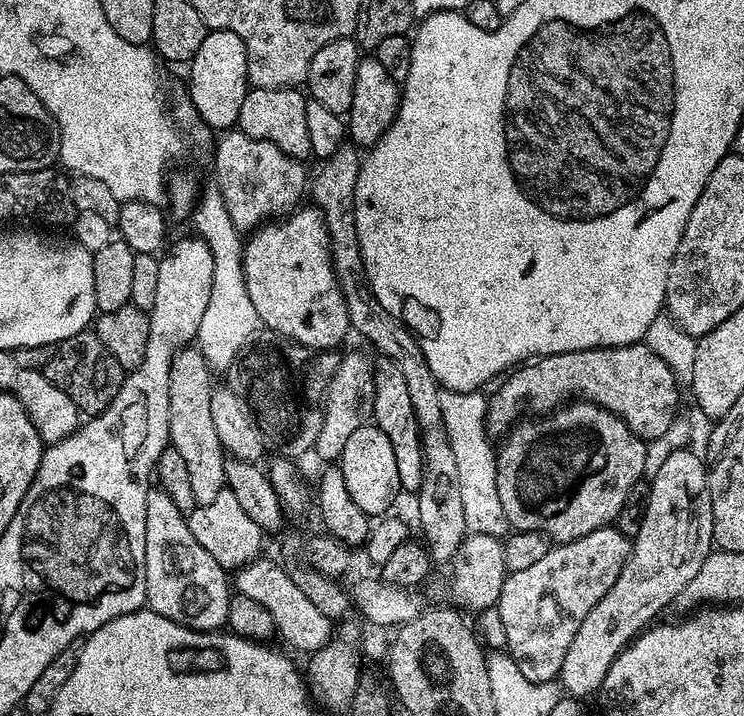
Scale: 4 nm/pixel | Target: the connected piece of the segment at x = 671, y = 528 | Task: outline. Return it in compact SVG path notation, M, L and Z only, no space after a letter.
M687 447L679 448L677 452L671 452L666 458L666 462L662 462L662 466L658 466L658 470L651 473L650 487L648 490L647 503L644 505L644 517L641 518L640 529L631 541L630 551L626 562L622 566L622 570L618 574L618 578L614 582L614 586L610 586L610 590L606 590L606 594L602 594L602 598L598 602L598 606L594 606L594 610L590 610L590 614L586 614L586 618L582 618L582 626L578 626L578 634L574 634L574 642L570 642L570 650L566 650L566 658L562 658L562 666L558 683L565 693L572 698L585 698L591 694L599 693L602 686L602 678L606 678L606 670L610 670L610 666L614 662L614 658L618 658L618 654L626 645L632 643L645 628L649 627L657 619L656 616L668 603L675 601L680 595L680 591L690 582L690 578L694 578L694 574L698 574L698 569L702 567L702 562L706 562L709 552L713 551L714 541L712 539L712 503L710 502L710 490L708 489L708 469L705 461L695 456L694 453L688 452Z

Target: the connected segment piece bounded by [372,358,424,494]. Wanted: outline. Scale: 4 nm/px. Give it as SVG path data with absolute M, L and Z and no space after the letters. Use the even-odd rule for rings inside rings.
M380 358L374 364L376 370L376 389L374 390L374 406L372 420L376 427L390 438L390 446L394 446L394 459L398 466L398 482L405 493L415 494L420 490L424 473L424 451L420 445L420 428L414 418L414 406L410 406L410 393L406 391L406 381L402 379L402 370L394 366L394 362Z

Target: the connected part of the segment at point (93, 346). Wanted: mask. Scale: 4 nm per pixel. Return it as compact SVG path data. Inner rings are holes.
M92 330L74 334L61 344L55 345L50 362L46 362L42 371L47 380L54 382L54 386L58 386L58 390L62 390L62 394L66 394L70 398L70 402L74 402L74 406L88 418L97 416L110 406L110 402L114 402L118 390L124 385L126 375L126 369L118 362L118 358L114 358L114 354L110 354L110 350L106 350L106 346L102 346L102 342Z

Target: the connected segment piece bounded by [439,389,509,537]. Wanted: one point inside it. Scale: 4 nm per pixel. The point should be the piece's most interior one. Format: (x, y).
(463, 413)

